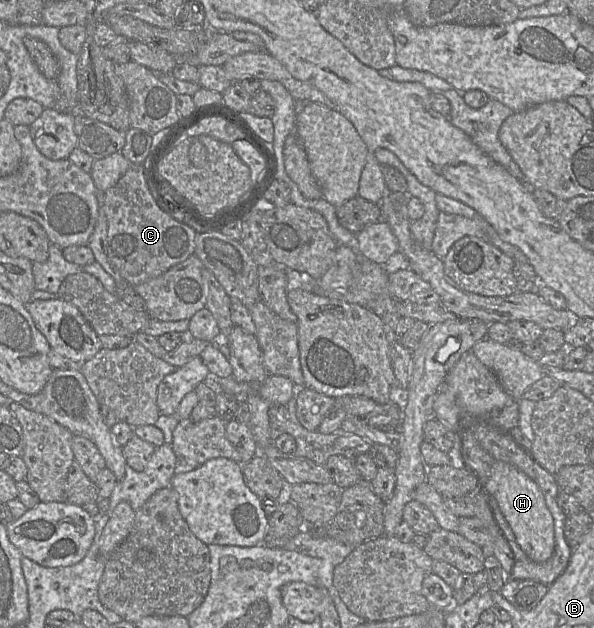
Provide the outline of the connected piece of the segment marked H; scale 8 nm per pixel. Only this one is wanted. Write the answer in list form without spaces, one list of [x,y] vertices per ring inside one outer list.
[[[496,460],[482,490],[498,504],[522,551],[534,562],[549,560],[555,549],[554,520],[539,486],[516,467]]]

